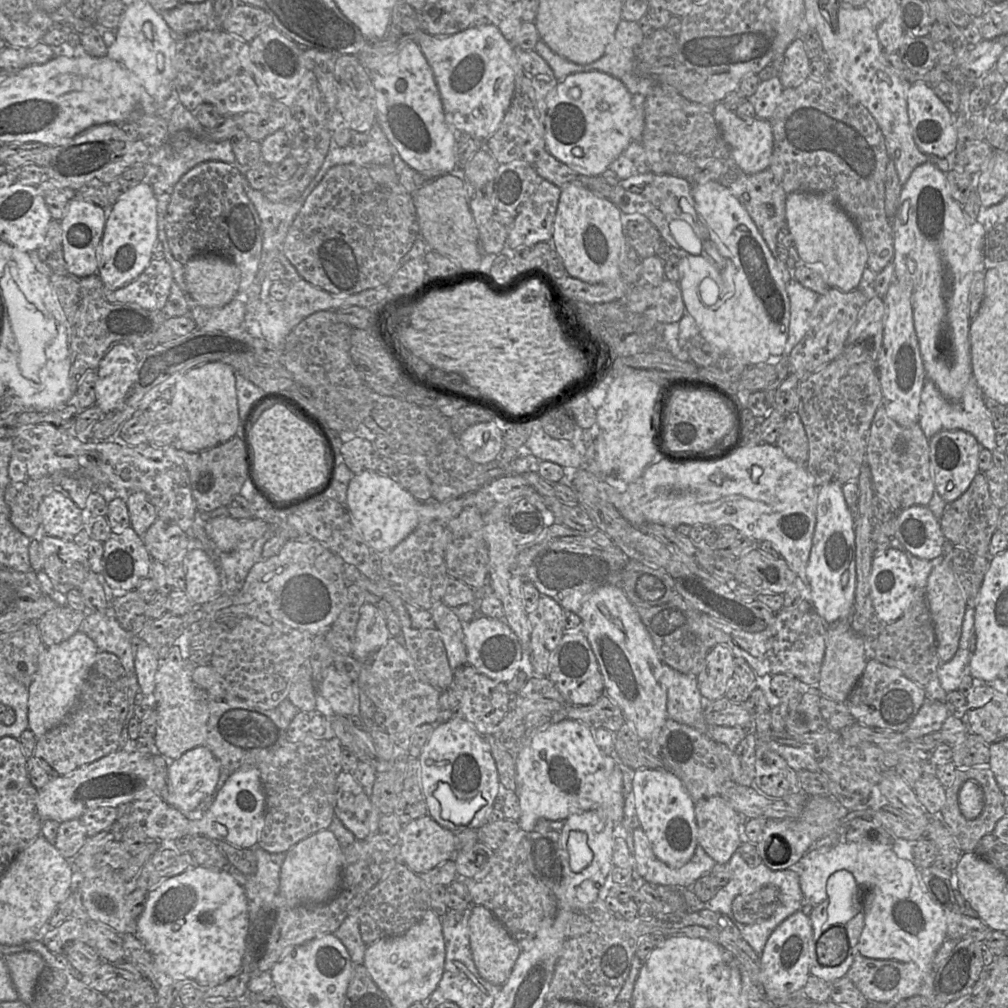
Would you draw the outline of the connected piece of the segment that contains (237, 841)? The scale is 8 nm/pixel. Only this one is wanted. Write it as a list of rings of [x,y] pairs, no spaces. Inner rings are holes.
[[[258,768],[234,772],[218,792],[213,804],[199,820],[188,824],[188,836],[205,836],[237,848],[254,849],[264,826],[266,796]]]

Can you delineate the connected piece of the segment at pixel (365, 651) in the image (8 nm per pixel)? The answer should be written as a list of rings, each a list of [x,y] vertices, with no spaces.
[[[364,603],[356,627],[352,656],[366,660],[378,651],[389,639],[386,620],[376,605]]]

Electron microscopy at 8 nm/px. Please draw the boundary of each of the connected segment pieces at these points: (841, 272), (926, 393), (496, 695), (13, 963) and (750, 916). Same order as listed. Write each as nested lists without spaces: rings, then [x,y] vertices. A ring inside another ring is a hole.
[[[797,191],[786,196],[787,228],[801,260],[815,265],[830,288],[850,292],[858,288],[868,252],[853,219],[829,195]]]
[[[973,377],[965,386],[962,397],[958,401],[947,399],[937,386],[927,378],[921,393],[918,423],[928,439],[942,430],[963,430],[972,434],[982,448],[990,451],[996,449],[995,436],[997,429],[993,423],[992,413],[986,407],[985,396]]]
[[[464,665],[454,670],[450,688],[458,700],[463,718],[481,735],[492,735],[498,723],[512,707],[512,696],[509,694],[505,683],[490,679],[470,665]]]
[[[23,951],[4,956],[19,1000],[27,1005],[33,1001],[35,990],[46,967],[43,958],[36,952]]]
[[[737,850],[728,862],[731,877],[729,882],[719,888],[717,893],[706,903],[706,909],[727,915],[738,928],[742,937],[757,954],[761,954],[765,944],[776,927],[793,913],[800,910],[803,893],[800,888],[799,875],[792,869],[771,870],[764,863],[749,866]]]

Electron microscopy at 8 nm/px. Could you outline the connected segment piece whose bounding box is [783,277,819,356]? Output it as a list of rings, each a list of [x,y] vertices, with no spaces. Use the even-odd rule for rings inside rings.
[[[793,277],[786,284],[790,302],[789,333],[783,355],[789,356],[792,349],[800,342],[809,327],[809,317],[819,295],[804,287]]]

